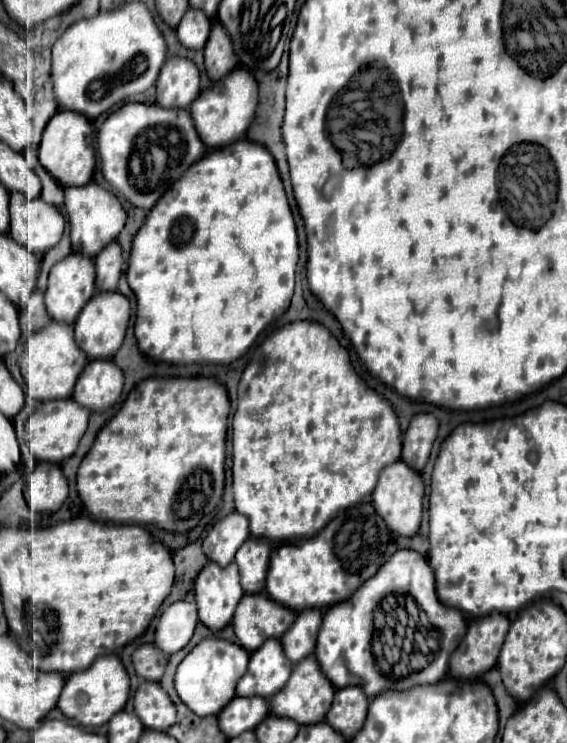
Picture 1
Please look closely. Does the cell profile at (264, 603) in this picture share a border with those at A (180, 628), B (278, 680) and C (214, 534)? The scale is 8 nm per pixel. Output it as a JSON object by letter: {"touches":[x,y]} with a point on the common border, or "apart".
{"A":"apart","B":{"touches":[264,642]},"C":"apart"}

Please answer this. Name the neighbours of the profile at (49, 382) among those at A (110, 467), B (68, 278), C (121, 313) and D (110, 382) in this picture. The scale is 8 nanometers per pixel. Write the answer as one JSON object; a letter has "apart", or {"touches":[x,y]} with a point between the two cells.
{"A":"apart","B":{"touches":[62,321]},"C":{"touches":[77,343]},"D":{"touches":[77,378]}}

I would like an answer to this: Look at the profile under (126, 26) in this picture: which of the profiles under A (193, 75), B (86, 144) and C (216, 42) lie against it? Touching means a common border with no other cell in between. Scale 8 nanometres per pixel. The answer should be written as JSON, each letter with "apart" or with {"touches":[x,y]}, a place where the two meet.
{"A":{"touches":[159,72]},"B":{"touches":[77,111]},"C":"apart"}

